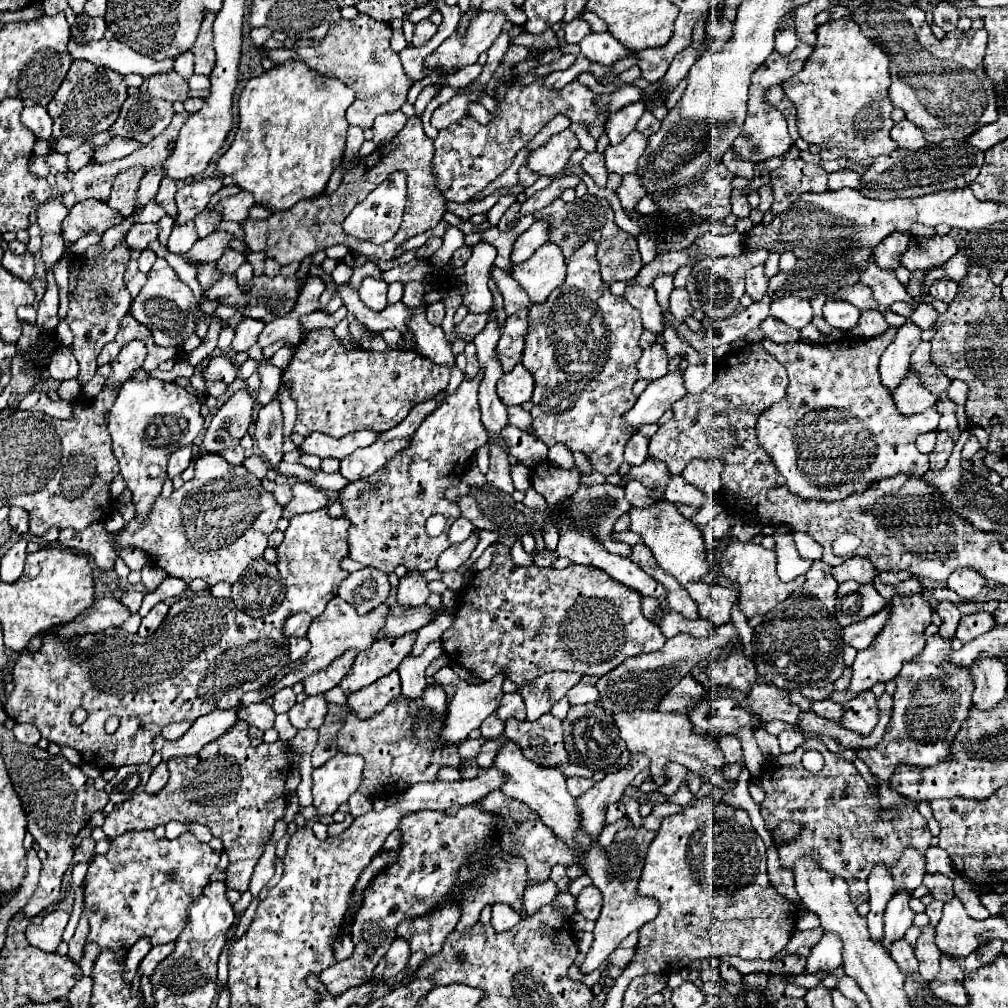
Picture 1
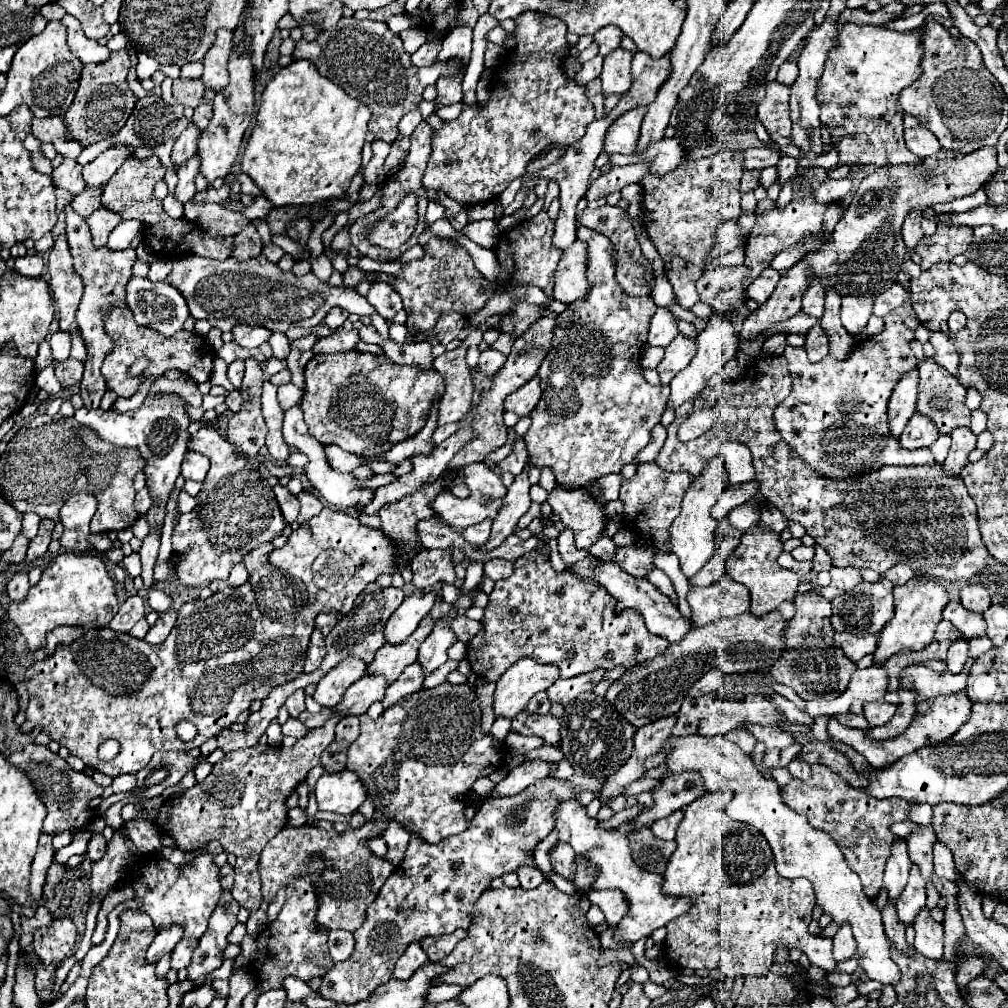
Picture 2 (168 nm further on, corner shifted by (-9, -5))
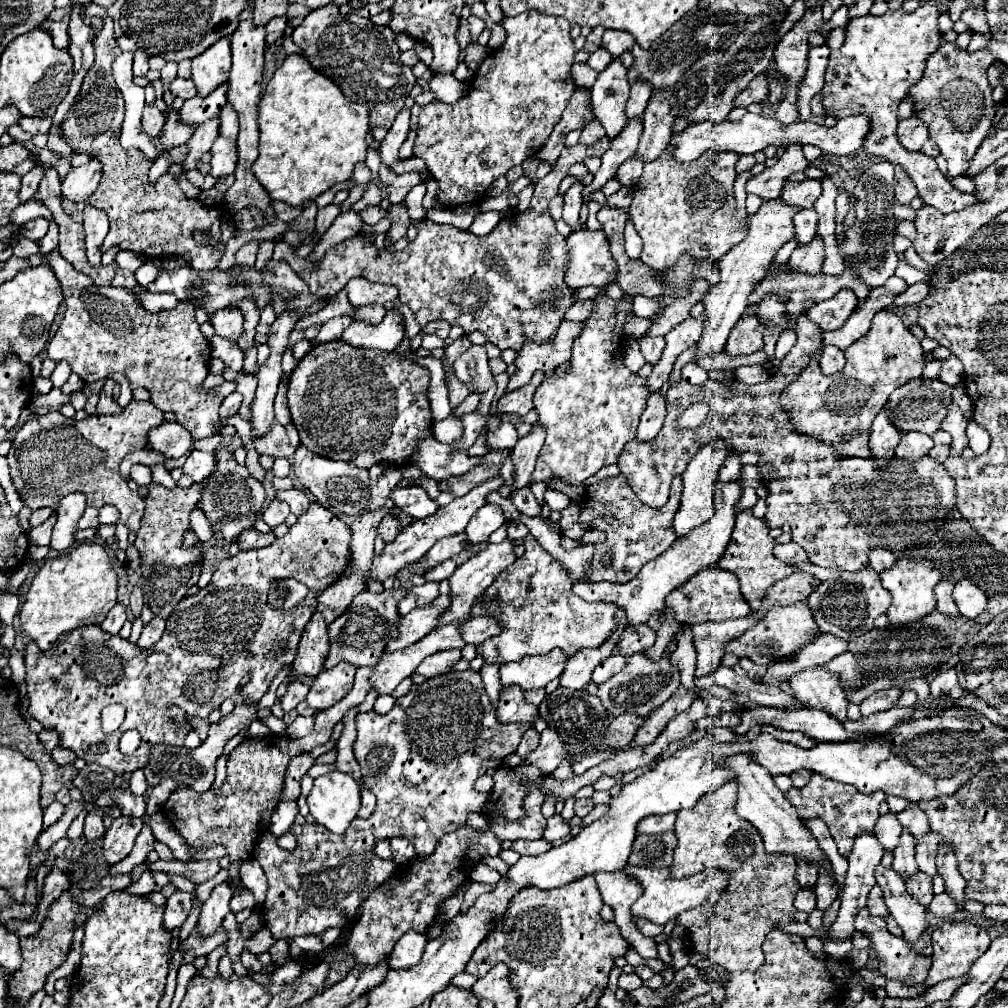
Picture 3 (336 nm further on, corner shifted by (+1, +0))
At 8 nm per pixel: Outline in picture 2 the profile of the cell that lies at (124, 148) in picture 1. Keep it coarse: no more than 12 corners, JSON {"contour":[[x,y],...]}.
{"contour":[[110,147],[84,165],[86,185],[104,183],[126,159],[130,147]]}

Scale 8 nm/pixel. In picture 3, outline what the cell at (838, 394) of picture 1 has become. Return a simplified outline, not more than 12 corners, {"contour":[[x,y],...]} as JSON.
{"contour":[[888,310],[824,376],[814,356],[780,404],[798,432],[868,458],[872,420],[922,378],[920,340]]}

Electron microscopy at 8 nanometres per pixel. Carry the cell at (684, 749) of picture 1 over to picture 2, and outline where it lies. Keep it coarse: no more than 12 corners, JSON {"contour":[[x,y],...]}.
{"contour":[[724,735],[668,737],[668,773],[730,789],[782,877],[850,923],[866,979],[898,981],[878,907],[826,833]]}

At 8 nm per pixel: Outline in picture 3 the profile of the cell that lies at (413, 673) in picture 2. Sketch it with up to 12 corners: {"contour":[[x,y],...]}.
{"contour":[[460,650],[428,656],[416,670],[424,678],[448,672],[462,658]]}

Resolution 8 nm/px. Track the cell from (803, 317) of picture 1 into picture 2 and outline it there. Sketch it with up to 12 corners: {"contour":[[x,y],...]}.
{"contour":[[810,281],[802,297],[802,311],[814,319],[824,311],[824,289]]}

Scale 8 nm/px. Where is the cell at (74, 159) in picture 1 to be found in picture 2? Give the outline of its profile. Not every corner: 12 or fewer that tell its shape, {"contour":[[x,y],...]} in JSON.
{"contour":[[64,159],[54,169],[56,187],[78,195],[86,187],[82,181],[82,165]]}

